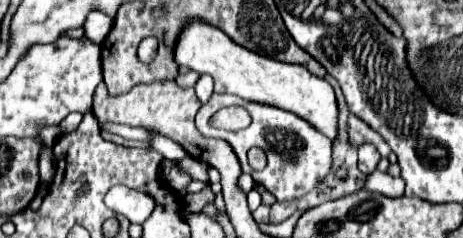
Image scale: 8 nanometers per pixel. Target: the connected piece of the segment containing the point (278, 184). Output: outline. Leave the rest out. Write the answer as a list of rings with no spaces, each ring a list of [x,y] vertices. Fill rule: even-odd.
[[[212,94],[208,104],[204,104],[196,114],[196,128],[204,136],[224,138],[232,146],[232,150],[236,152],[240,166],[242,166],[242,172],[248,172],[254,178],[254,182],[262,184],[268,192],[272,192],[278,202],[290,202],[290,200],[298,200],[298,198],[306,196],[310,190],[316,188],[318,182],[322,182],[328,176],[328,172],[332,168],[332,140],[328,140],[322,132],[318,132],[314,126],[310,126],[300,116],[286,112],[286,110],[280,110],[280,108],[274,108],[274,106],[246,102],[246,100],[240,100],[238,96],[232,96],[232,94]],[[226,106],[246,108],[252,116],[252,124],[240,132],[226,132],[226,130],[212,128],[212,124],[210,124],[212,114],[226,108]],[[252,146],[262,148],[268,156],[268,164],[262,172],[252,170],[246,162],[246,152]]]

